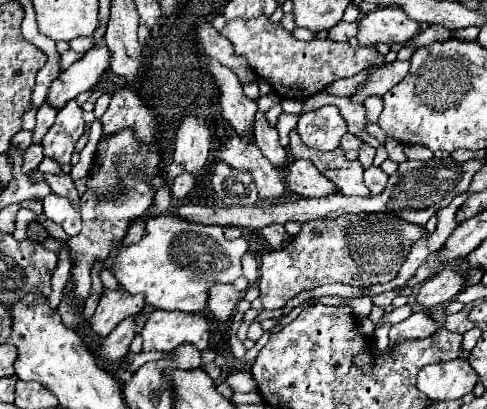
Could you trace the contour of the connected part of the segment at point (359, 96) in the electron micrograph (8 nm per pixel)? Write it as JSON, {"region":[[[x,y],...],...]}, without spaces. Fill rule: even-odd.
{"region":[[[395,60],[393,64],[383,64],[381,68],[371,72],[369,82],[363,88],[359,88],[359,92],[351,100],[355,104],[363,104],[365,98],[371,94],[377,94],[377,96],[387,94],[397,82],[401,82],[407,76],[409,66],[411,66],[409,62],[401,62],[401,60]]]}

